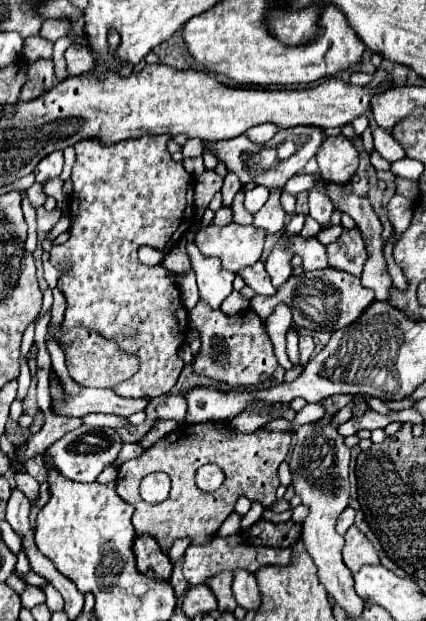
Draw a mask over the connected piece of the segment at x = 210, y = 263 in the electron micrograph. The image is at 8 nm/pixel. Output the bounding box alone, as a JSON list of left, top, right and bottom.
[186,230,234,308]

